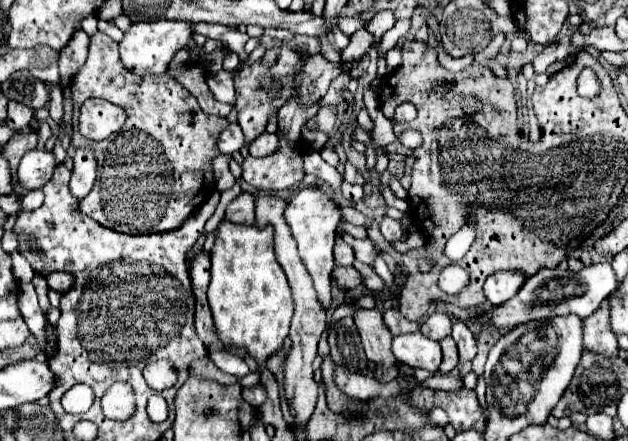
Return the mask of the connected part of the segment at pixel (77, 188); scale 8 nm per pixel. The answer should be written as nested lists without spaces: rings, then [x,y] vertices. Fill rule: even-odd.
[[[79,149],[73,157],[73,171],[71,171],[71,181],[69,181],[69,189],[71,193],[77,197],[77,199],[83,199],[91,187],[93,187],[93,181],[95,181],[95,169],[97,169],[97,163],[95,163],[95,157],[93,157],[93,151],[87,151],[87,149]]]

